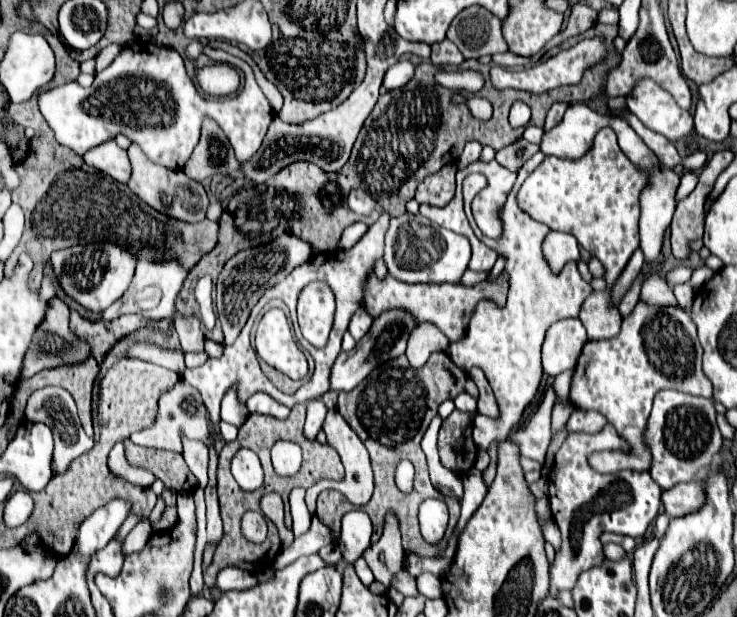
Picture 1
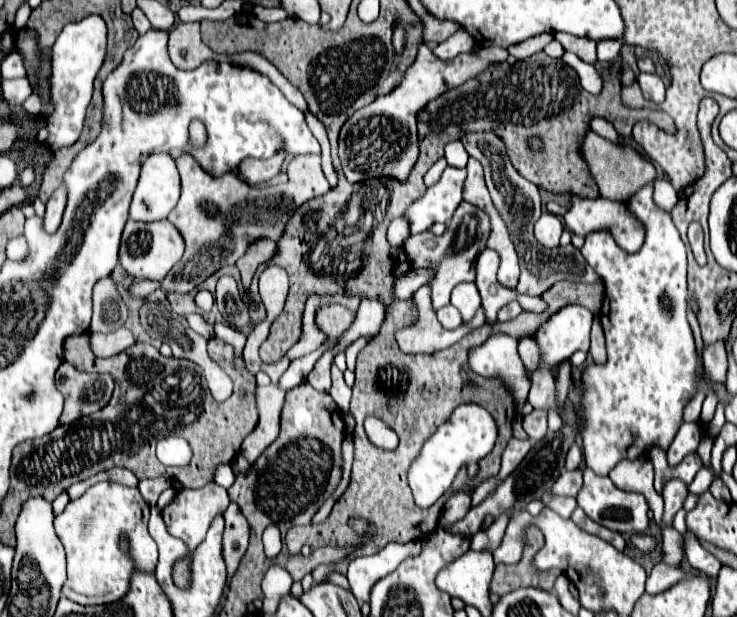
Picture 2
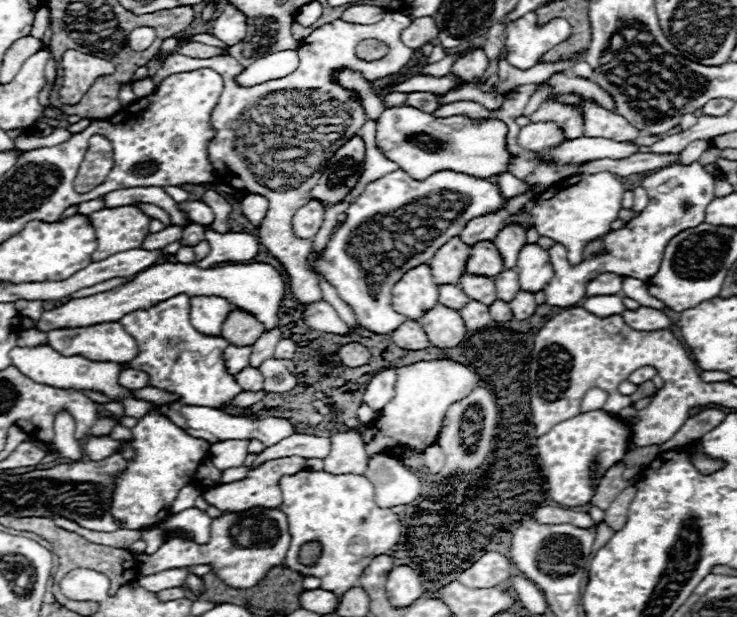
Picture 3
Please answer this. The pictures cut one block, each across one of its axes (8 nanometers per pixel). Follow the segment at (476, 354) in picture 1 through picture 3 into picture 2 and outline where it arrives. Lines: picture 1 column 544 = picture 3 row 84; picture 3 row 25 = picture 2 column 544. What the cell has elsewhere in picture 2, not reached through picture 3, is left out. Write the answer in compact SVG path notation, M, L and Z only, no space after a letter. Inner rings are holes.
M566 306L554 314L534 336L542 350L542 364L560 364L574 352L590 348L592 312L584 306ZM542 368L540 372L532 374L532 388L530 388L528 402L536 410L546 410L546 408L556 406L556 384L552 376L548 374L548 370Z

